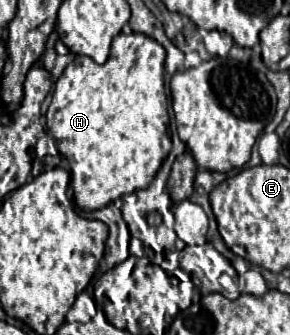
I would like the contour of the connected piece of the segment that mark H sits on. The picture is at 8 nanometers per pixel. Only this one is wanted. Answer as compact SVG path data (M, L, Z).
M119 33L113 39L109 59L103 65L97 65L87 55L77 55L57 79L51 105L45 114L46 128L55 139L59 153L69 161L75 203L81 209L101 209L121 195L145 189L171 151L171 139L167 135L169 113L163 85L163 63L165 49L157 41L143 33Z

